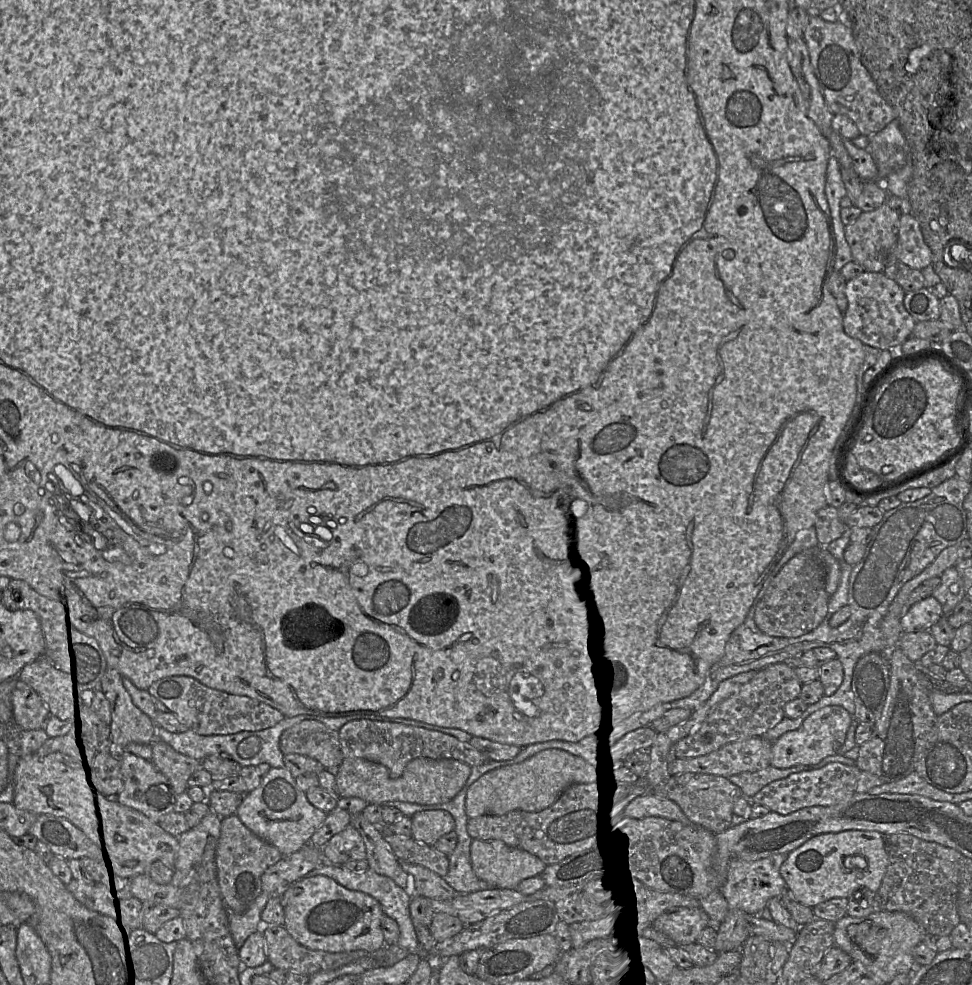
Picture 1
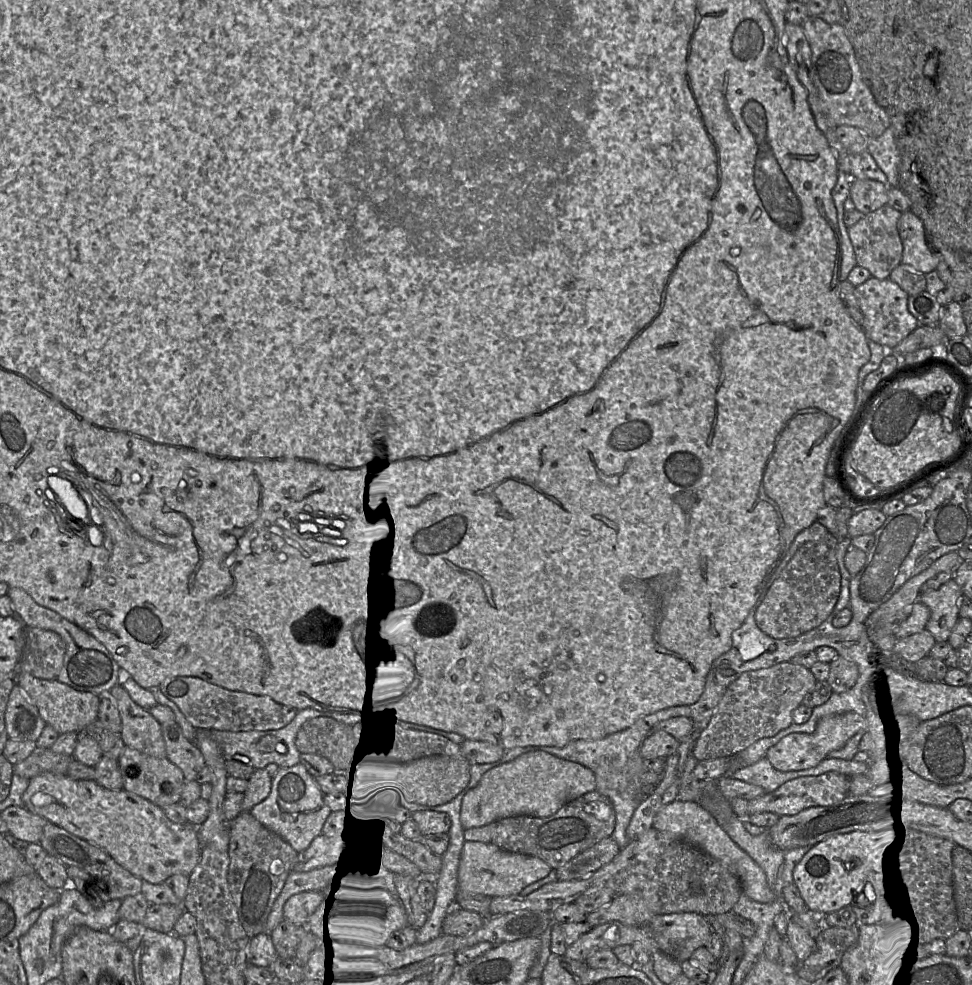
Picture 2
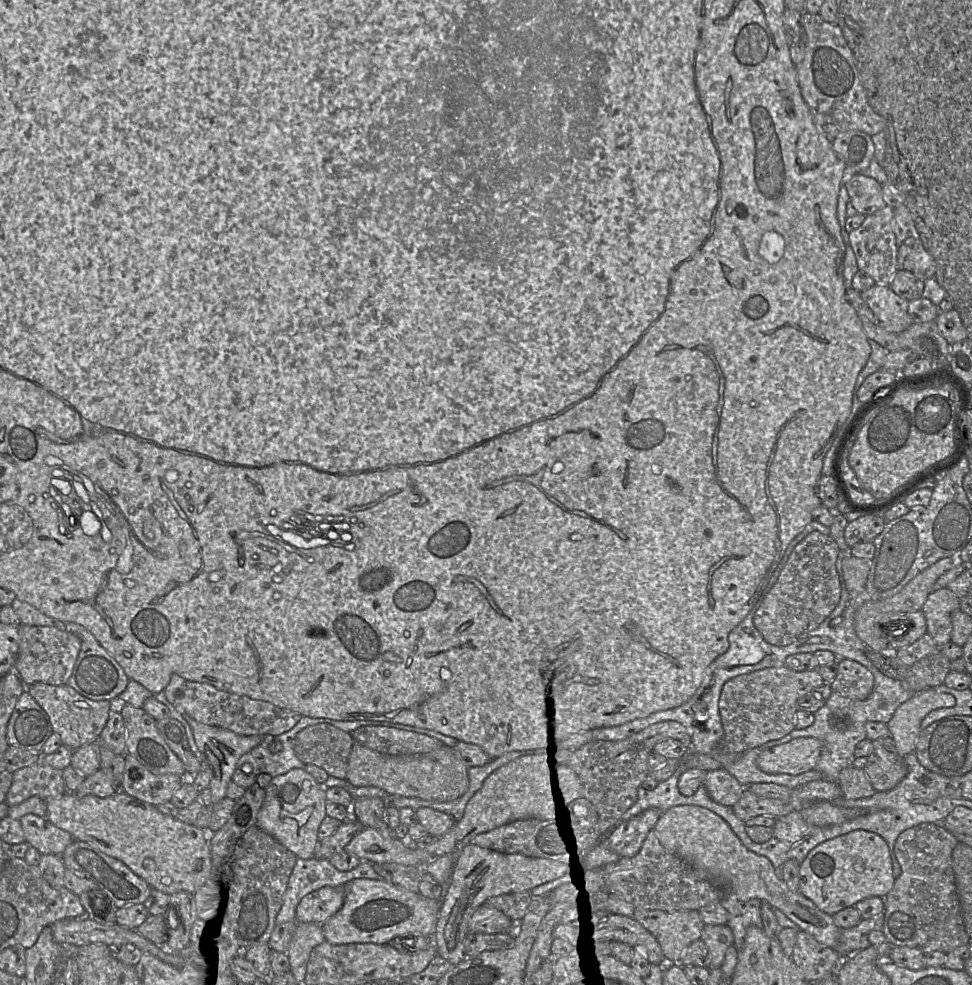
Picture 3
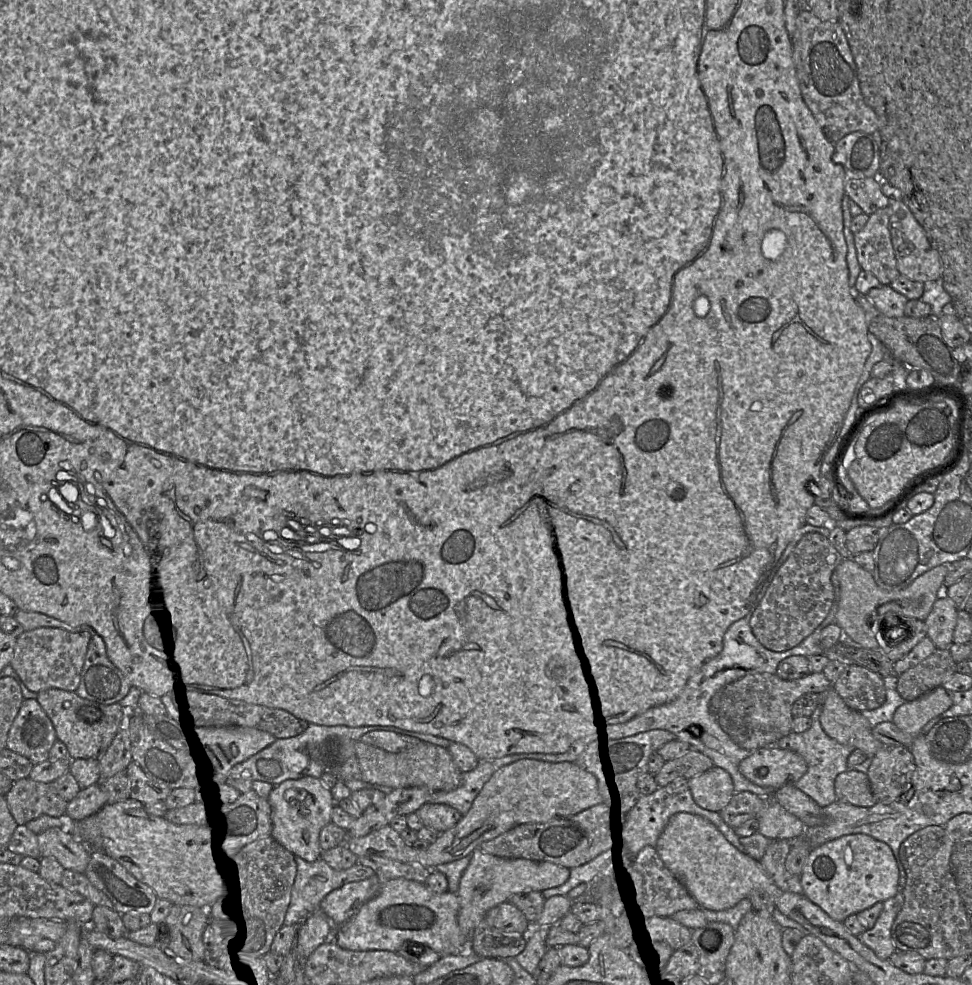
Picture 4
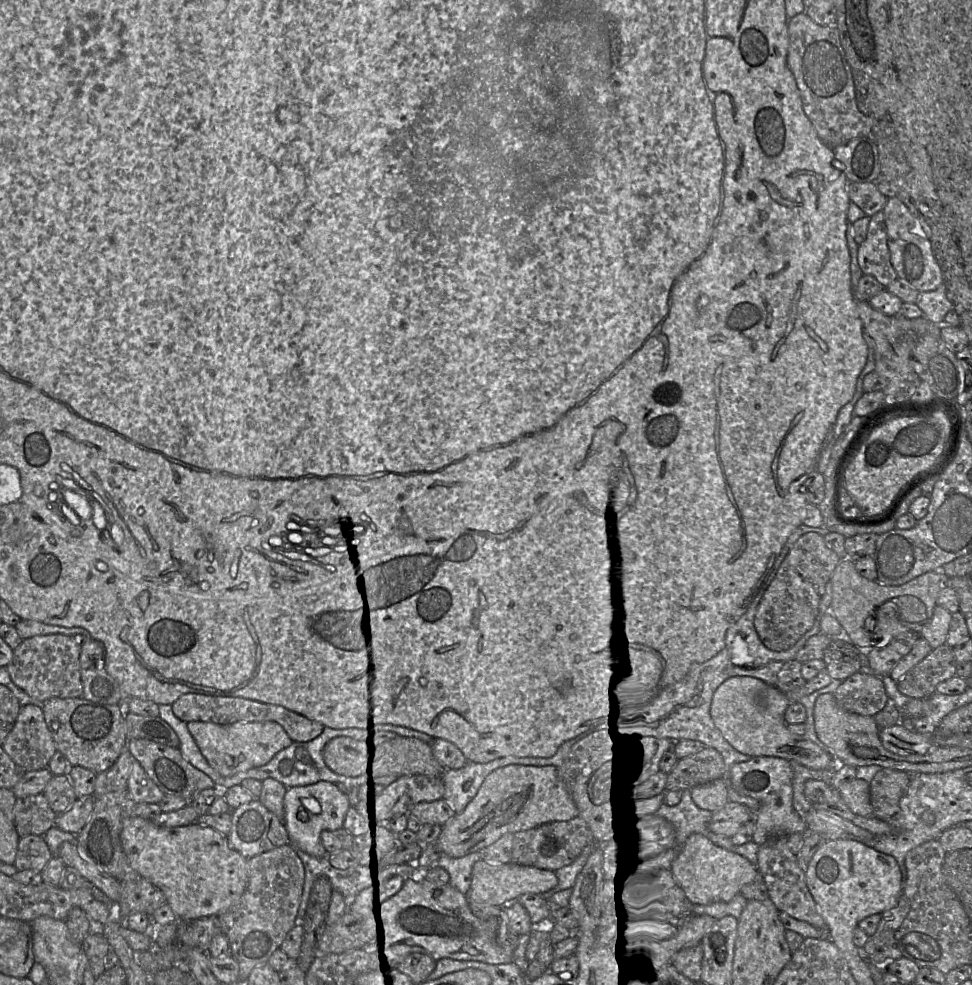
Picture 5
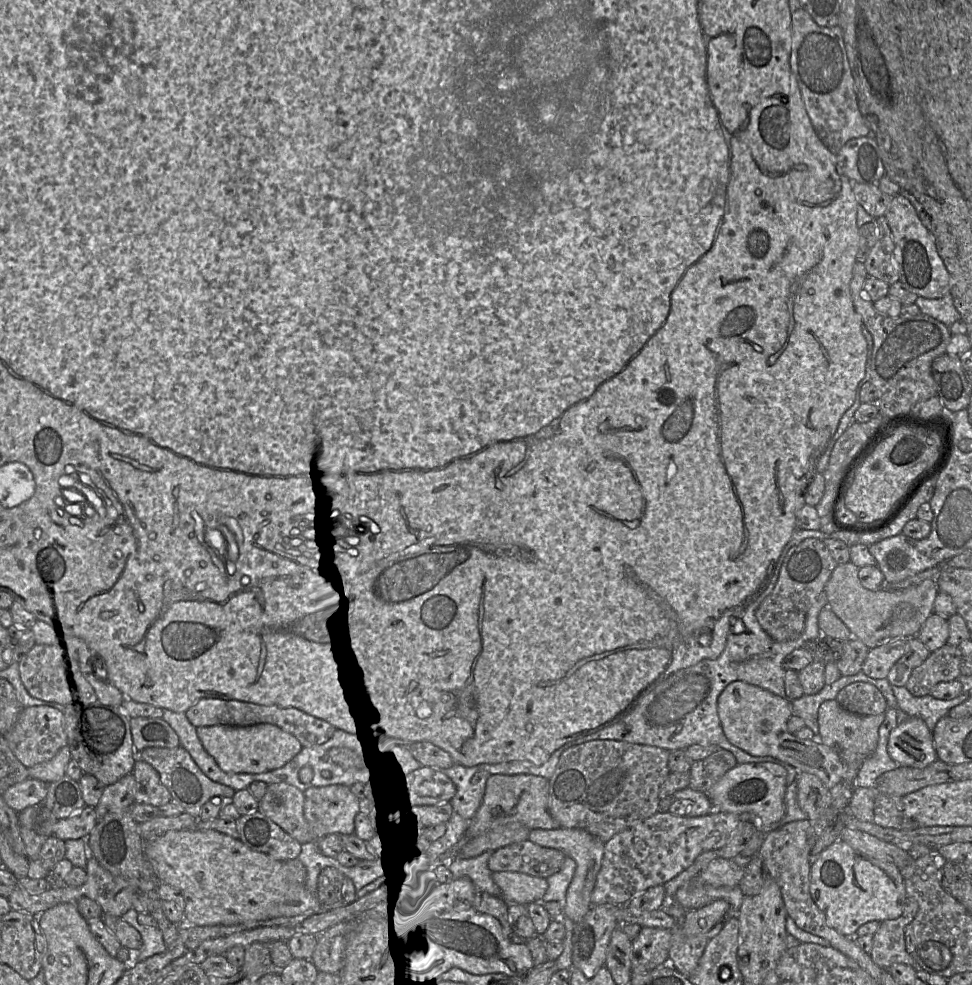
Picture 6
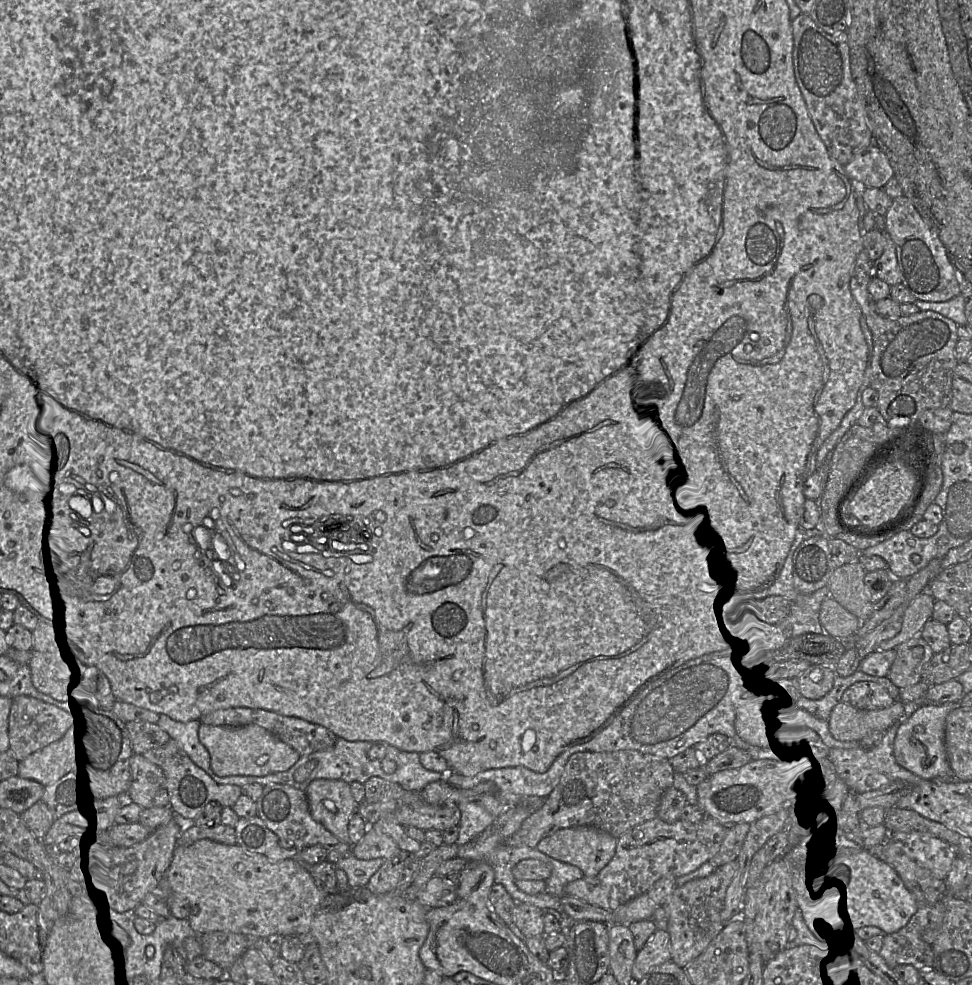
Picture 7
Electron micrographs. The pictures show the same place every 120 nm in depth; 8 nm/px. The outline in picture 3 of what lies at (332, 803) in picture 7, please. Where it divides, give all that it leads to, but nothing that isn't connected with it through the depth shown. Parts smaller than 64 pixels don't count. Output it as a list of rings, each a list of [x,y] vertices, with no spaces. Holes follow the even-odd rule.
[[[294,768],[275,776],[265,789],[265,799],[258,813],[259,828],[274,837],[299,859],[314,858],[318,830],[326,815],[326,788],[304,769]]]

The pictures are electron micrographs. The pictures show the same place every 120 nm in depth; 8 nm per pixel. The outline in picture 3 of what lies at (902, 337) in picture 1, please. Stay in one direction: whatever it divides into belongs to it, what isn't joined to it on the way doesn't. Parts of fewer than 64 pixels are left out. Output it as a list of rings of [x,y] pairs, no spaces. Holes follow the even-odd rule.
[[[875,284],[860,294],[887,331],[899,333],[914,323],[908,314],[909,301],[898,296],[889,286]]]

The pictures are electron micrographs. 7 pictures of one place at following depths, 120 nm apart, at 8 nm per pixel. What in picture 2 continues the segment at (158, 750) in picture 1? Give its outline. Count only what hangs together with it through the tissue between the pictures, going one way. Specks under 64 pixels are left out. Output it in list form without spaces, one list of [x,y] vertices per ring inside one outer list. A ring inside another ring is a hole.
[[[177,722],[162,725],[162,732],[166,745],[166,758],[182,770],[185,781],[195,780],[198,773],[206,766],[199,748],[184,736]]]

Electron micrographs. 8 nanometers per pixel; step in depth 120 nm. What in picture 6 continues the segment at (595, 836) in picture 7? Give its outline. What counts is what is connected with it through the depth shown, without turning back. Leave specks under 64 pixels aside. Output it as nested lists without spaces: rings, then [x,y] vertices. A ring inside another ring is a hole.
[[[564,827],[557,829],[534,829],[530,831],[528,839],[542,847],[560,850],[567,857],[575,860],[576,870],[564,900],[564,916],[573,923],[581,921],[592,907],[591,893],[602,865],[605,843],[585,830]]]

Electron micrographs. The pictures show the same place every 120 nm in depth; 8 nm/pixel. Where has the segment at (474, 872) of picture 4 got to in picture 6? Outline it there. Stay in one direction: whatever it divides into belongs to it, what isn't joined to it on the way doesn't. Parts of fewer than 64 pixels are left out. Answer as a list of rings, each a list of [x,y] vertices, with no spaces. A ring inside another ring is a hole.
[[[493,872],[492,879],[501,890],[501,896],[509,904],[528,905],[542,902],[548,888],[545,878],[519,872]]]

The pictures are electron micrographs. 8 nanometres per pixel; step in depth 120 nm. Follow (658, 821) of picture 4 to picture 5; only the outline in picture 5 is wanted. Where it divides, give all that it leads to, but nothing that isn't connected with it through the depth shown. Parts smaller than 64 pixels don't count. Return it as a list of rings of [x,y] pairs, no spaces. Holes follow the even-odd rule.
[[[690,790],[683,791],[681,801],[677,805],[666,805],[660,812],[660,816],[675,828],[677,848],[691,834],[698,833],[707,837],[716,846],[734,852],[736,845],[731,838],[715,834],[708,828],[712,815],[711,811],[701,809],[694,803]]]

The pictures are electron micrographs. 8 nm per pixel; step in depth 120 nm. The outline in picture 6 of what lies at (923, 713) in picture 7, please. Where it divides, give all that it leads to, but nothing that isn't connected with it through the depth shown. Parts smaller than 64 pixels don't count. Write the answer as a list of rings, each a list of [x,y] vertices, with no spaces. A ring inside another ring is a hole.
[[[918,717],[908,718],[891,731],[888,753],[900,766],[913,768],[925,768],[938,759],[932,731]]]

